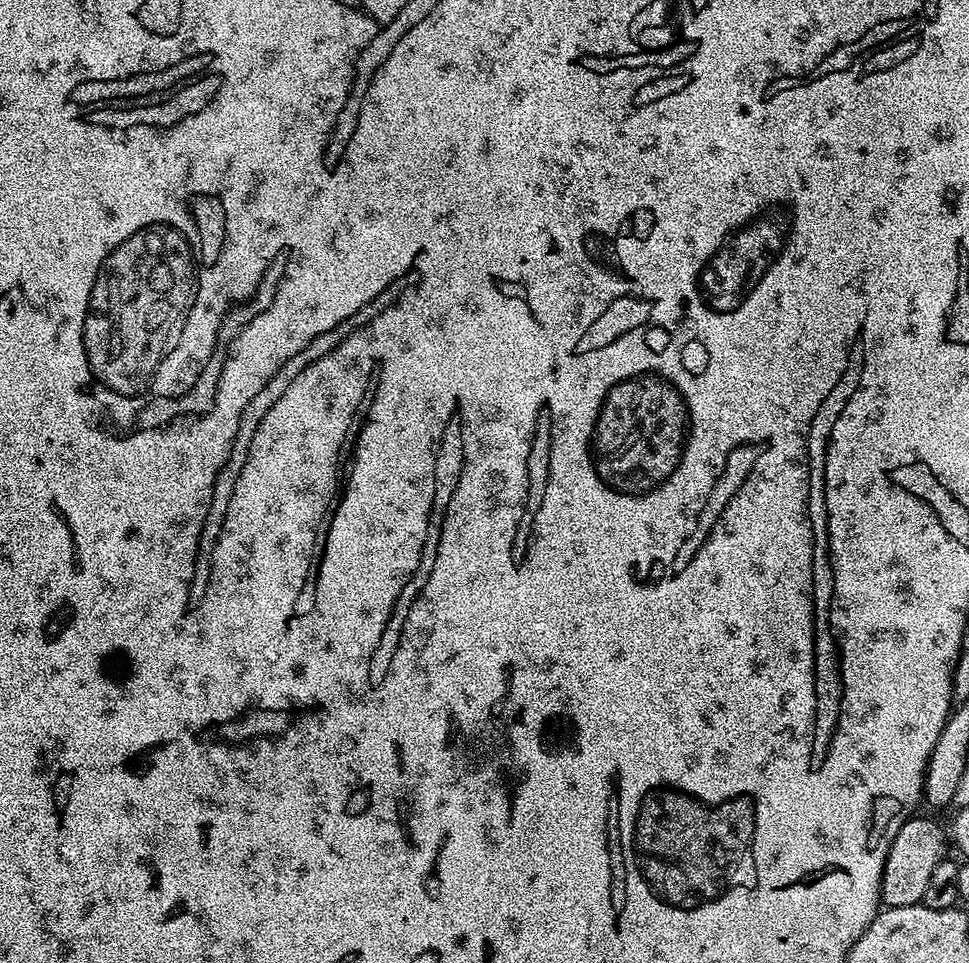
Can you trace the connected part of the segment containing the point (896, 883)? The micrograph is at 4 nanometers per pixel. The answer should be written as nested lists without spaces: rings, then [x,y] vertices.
[[[919,816],[905,819],[887,852],[886,866],[883,867],[883,882],[880,884],[881,901],[887,907],[906,907],[921,903],[926,894],[926,885],[930,883],[930,874],[934,874],[934,866],[938,866],[946,859],[945,829],[943,832],[934,821]]]

